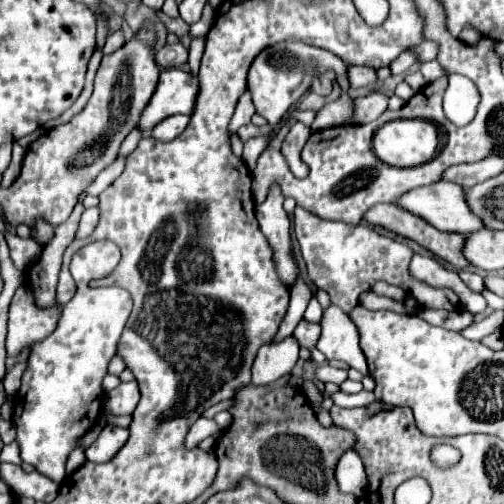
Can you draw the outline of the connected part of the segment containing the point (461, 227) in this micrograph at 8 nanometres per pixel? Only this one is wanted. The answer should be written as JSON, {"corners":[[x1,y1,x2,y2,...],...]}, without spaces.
{"corners":[[439,181,437,185,429,185,425,189,413,189,409,193,405,193,405,197,401,197,401,201,397,201,403,209,409,209,413,213,417,213,419,217,425,217,433,227,441,229,441,231,451,231,451,233,473,233,483,229,483,221,471,211,471,207,467,205,467,197,465,197,465,189,457,183,451,181]]}

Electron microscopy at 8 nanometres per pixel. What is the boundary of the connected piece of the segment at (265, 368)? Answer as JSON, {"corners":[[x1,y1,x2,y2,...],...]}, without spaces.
{"corners":[[285,337,279,343,267,343,259,349,253,363,253,385,267,385,291,373,299,359,297,339]]}

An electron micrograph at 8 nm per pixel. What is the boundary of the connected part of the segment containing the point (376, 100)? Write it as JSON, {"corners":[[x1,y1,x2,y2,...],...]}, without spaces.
{"corners":[[369,93,355,99,355,123,365,125,375,121,388,106,389,97,385,93]]}

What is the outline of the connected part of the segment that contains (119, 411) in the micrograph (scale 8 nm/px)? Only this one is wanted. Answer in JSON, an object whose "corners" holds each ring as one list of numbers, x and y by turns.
{"corners":[[129,381,129,383,121,383,119,387,115,387,113,391,109,391,105,395,105,405,103,409,113,413,113,415,131,415,133,409,139,403,139,387,137,381]]}

